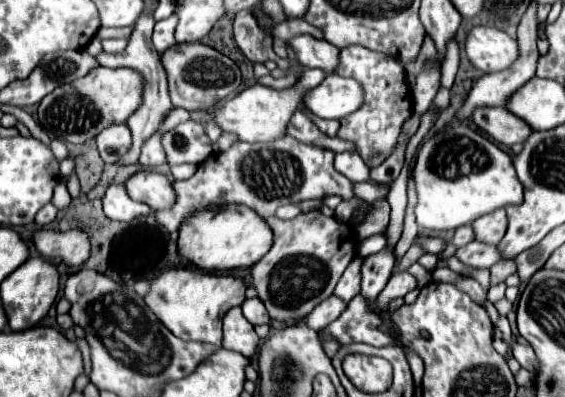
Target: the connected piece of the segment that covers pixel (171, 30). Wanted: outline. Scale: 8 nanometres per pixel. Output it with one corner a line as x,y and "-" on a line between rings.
169,16
167,20
161,20
155,24
155,32
153,32
153,44
155,44
155,50
159,52
165,52
167,48
175,46
175,26
177,26
177,16

